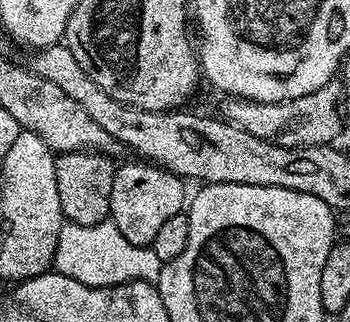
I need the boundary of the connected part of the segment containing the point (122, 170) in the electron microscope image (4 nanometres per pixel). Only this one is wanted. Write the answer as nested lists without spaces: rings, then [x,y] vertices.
[[[132,159],[129,165],[120,165],[114,175],[114,187],[110,195],[110,220],[116,224],[118,231],[130,239],[135,245],[151,246],[154,235],[158,235],[159,229],[166,224],[166,219],[178,215],[186,205],[186,193],[184,197],[185,182],[176,174],[160,168],[155,163],[149,163],[144,159]]]

